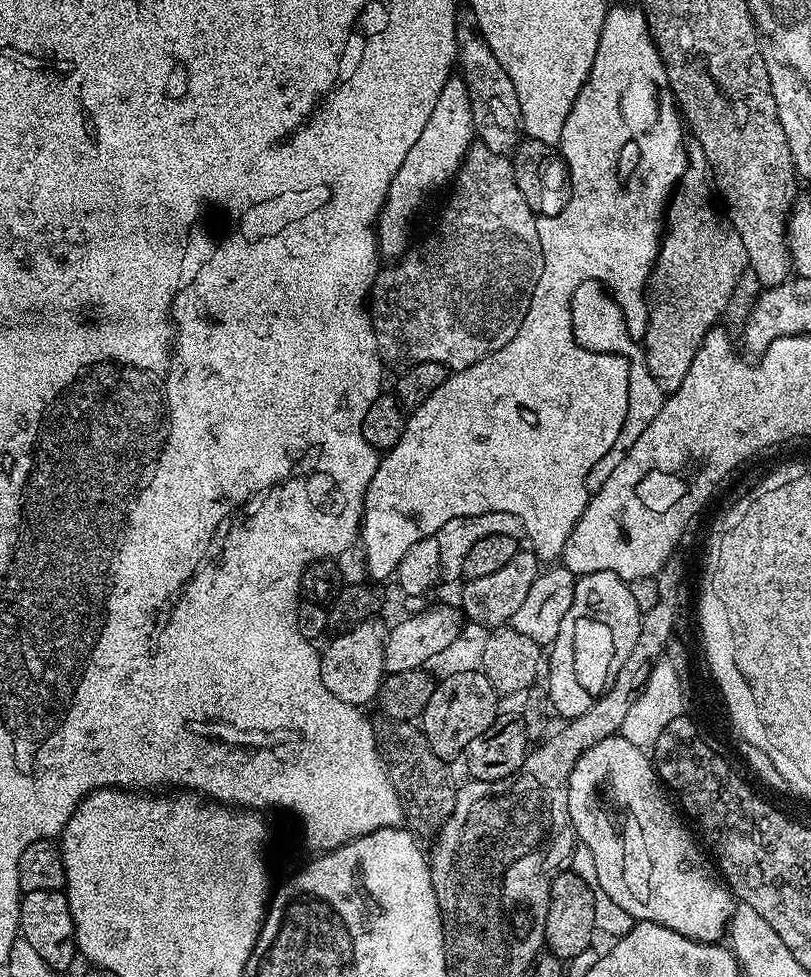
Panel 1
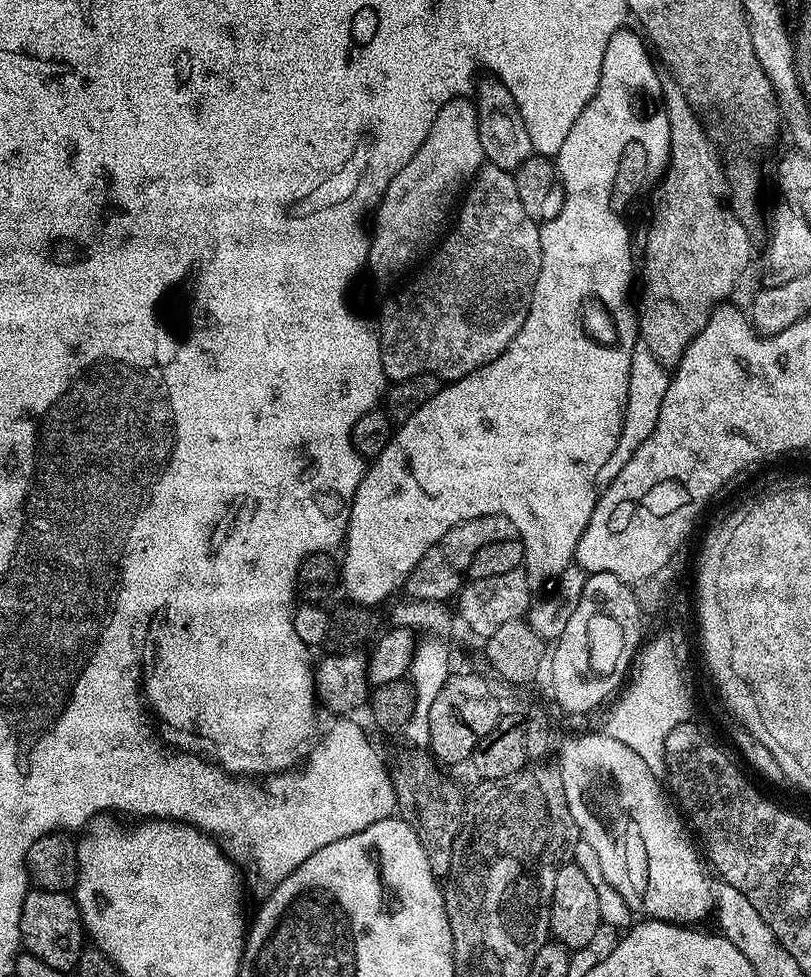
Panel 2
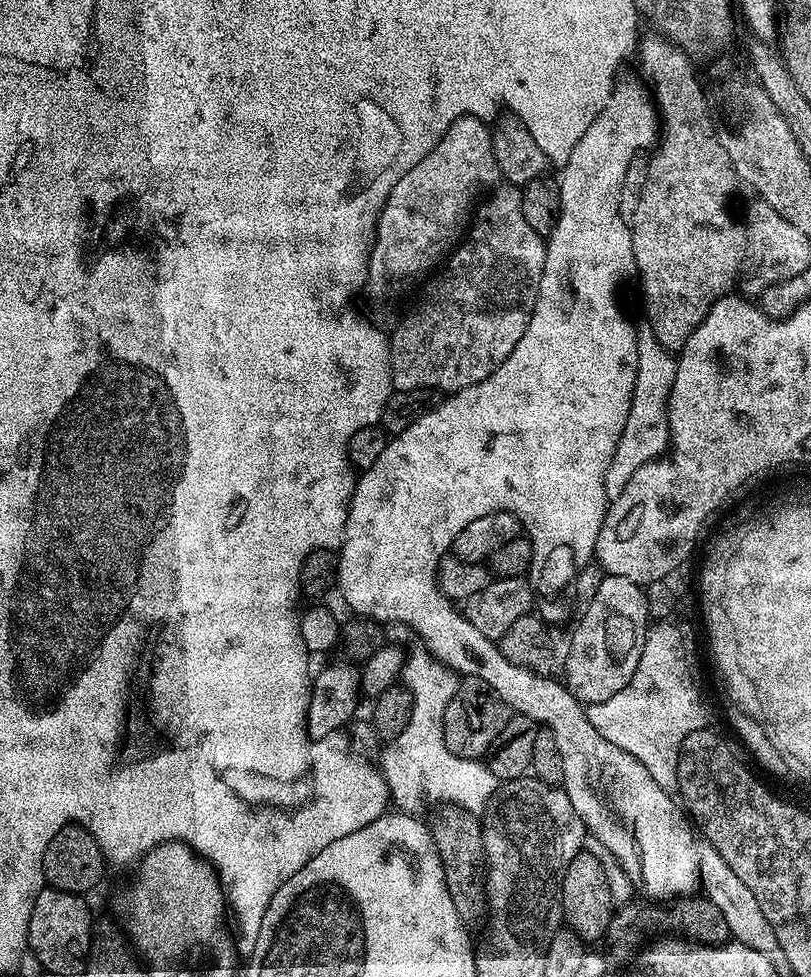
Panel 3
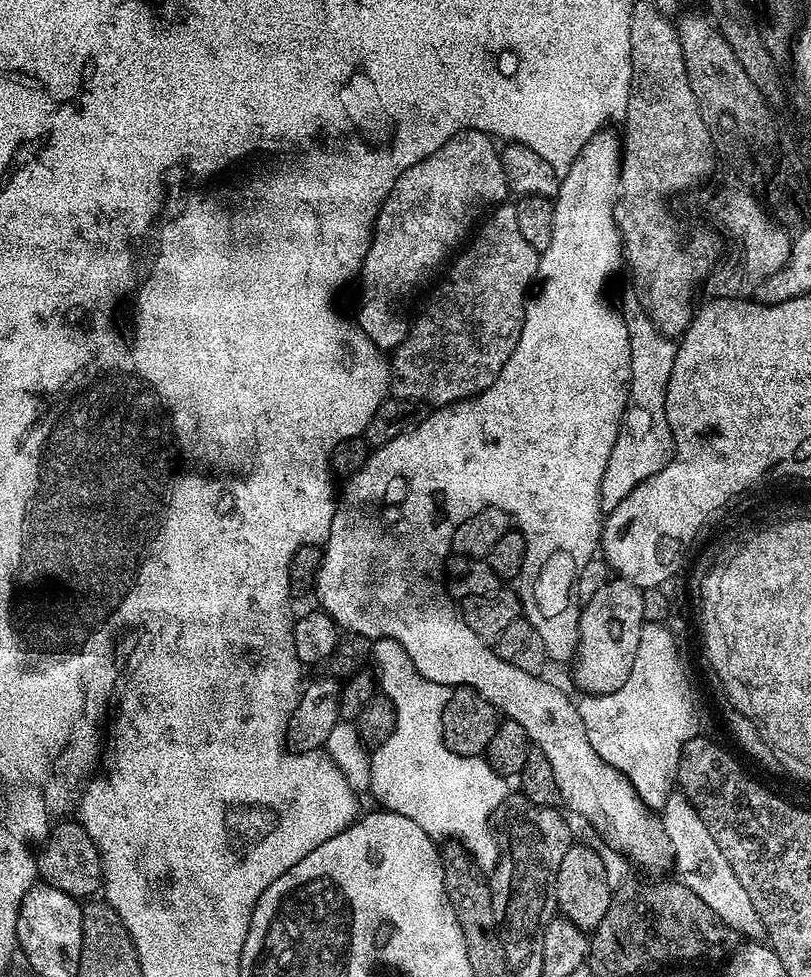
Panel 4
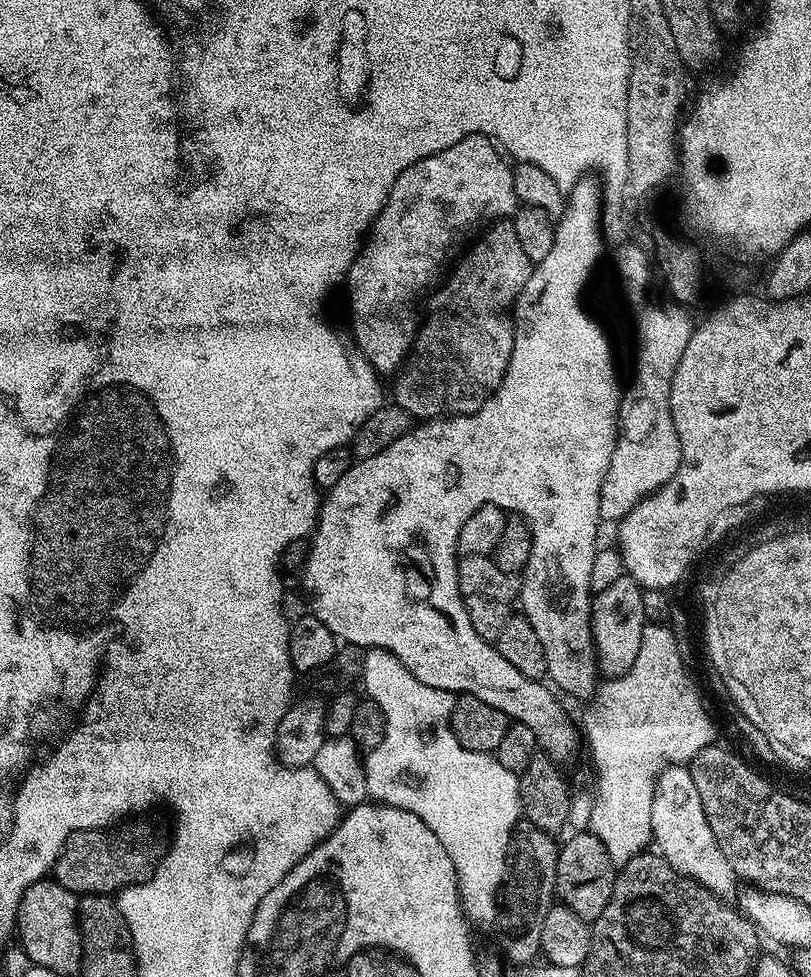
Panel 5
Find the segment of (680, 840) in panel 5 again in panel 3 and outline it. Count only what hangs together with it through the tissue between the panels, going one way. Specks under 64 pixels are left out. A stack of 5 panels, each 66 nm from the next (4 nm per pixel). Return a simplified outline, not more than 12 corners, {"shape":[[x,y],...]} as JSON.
{"shape":[[713,848],[699,849],[699,887],[729,937],[766,956],[778,938],[746,882]]}

